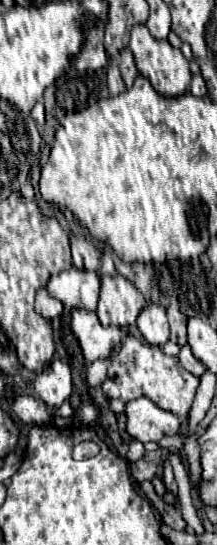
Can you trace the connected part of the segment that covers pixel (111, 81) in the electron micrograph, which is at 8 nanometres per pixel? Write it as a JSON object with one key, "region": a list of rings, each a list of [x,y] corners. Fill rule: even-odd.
{"region":[[[115,61],[109,65],[107,85],[109,85],[109,93],[111,93],[111,95],[119,95],[119,93],[125,91],[125,83],[123,83],[123,79],[121,79],[121,75],[119,75],[119,67],[117,67]]]}

